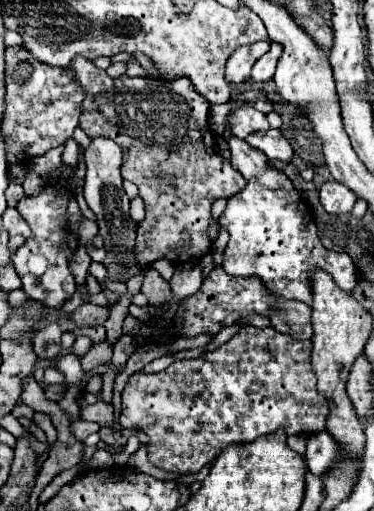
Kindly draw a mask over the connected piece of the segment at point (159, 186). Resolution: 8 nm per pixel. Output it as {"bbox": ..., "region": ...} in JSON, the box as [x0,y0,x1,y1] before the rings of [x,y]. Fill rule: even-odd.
{"bbox":[66,54,244,266],"region":[[[80,54],[72,58],[66,70],[72,72],[74,80],[86,92],[86,98],[82,102],[82,116],[80,116],[82,130],[90,138],[96,136],[112,138],[114,142],[120,142],[120,146],[128,152],[122,164],[122,178],[138,186],[140,198],[144,200],[144,208],[146,208],[146,216],[138,224],[138,236],[136,236],[136,254],[142,258],[140,264],[148,266],[160,258],[166,258],[174,264],[202,260],[202,256],[210,252],[210,246],[218,236],[218,224],[212,220],[210,214],[212,202],[216,198],[230,198],[244,188],[242,174],[232,168],[230,160],[222,158],[216,152],[216,140],[208,124],[210,102],[194,90],[192,82],[186,76],[176,78],[174,82],[154,80],[154,78],[130,78],[126,74],[120,78],[110,78],[106,70],[96,68],[88,58]],[[158,172],[172,176],[174,184],[168,186],[156,180]]]}

